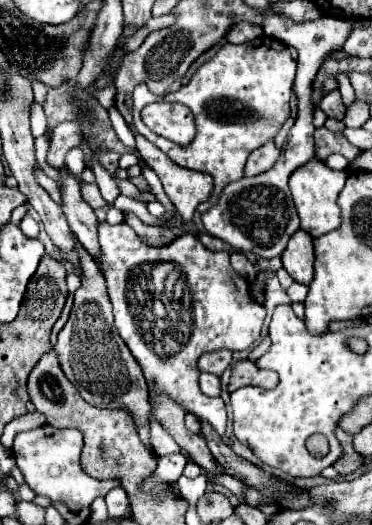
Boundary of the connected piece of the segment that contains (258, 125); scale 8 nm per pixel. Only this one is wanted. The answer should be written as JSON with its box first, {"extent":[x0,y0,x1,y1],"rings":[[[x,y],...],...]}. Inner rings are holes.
{"extent":[132,36,296,213],"rings":[[[258,36],[246,44],[226,42],[218,54],[202,64],[198,72],[174,94],[154,96],[144,84],[136,86],[132,100],[132,116],[138,134],[156,144],[174,164],[210,174],[214,180],[214,190],[206,202],[198,206],[198,212],[204,213],[216,206],[222,188],[244,176],[246,158],[252,150],[272,140],[280,126],[290,116],[290,92],[296,74],[296,60],[292,58],[288,46],[270,36]],[[150,102],[180,102],[194,112],[196,118],[196,138],[190,146],[178,146],[152,130],[140,120],[140,110]]]}

